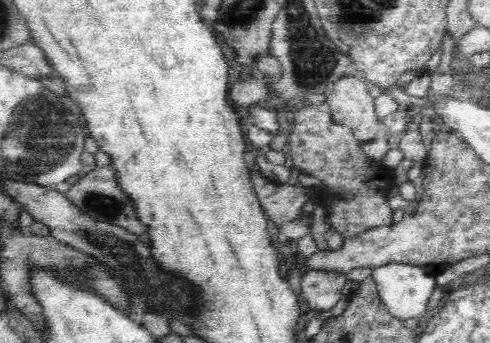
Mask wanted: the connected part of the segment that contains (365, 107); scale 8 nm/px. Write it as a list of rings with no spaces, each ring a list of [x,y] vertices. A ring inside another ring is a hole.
[[[360,75],[342,76],[333,84],[326,100],[332,122],[348,128],[361,143],[384,134],[384,125],[376,116],[375,99],[368,88],[369,84]]]

